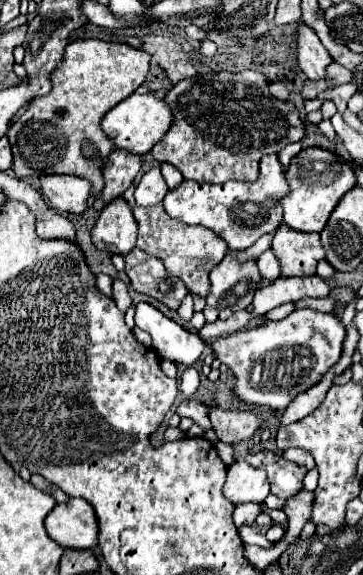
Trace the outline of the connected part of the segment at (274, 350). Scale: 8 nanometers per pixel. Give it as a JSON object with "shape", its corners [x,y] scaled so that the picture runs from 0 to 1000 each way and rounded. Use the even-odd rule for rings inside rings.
{"shape":[[[829,537],[807,541],[774,558],[752,558],[736,565],[713,565],[697,572],[653,576],[625,586],[603,586],[581,593],[581,603],[592,610],[592,621],[620,631],[642,652],[647,652],[647,673],[642,673],[642,690],[686,708],[719,708],[719,711],[747,711],[747,715],[780,715],[829,680],[862,673],[939,621],[939,603],[950,590],[950,569],[939,555],[928,555],[917,544],[879,544],[857,537]],[[730,635],[791,635],[791,652],[774,663],[774,652],[763,656],[752,645],[730,645]]]}

